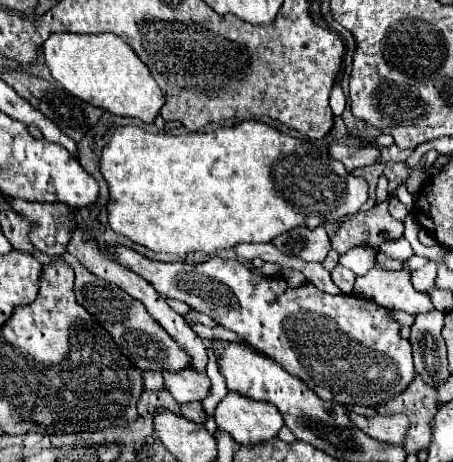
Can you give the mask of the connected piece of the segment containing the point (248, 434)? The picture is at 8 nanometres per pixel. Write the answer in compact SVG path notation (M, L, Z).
M227 393L213 417L217 427L231 433L239 445L269 441L283 427L283 417L273 405L239 397L239 393Z

